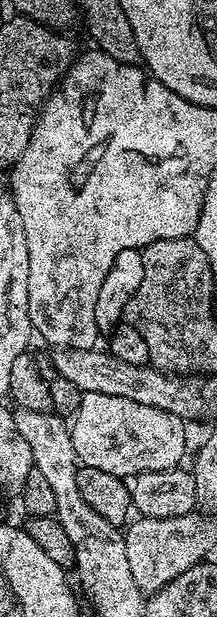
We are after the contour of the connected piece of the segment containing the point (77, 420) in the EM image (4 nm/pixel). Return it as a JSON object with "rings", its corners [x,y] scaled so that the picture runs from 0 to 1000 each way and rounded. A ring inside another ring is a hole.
{"rings":[[[387,635],[373,655],[327,679],[336,720],[359,746],[396,757],[475,760],[475,767],[512,767],[562,773],[608,773],[664,763],[747,763],[820,755],[853,737],[857,687],[820,673],[770,669],[696,656],[650,656],[641,650],[604,650],[604,643],[521,643],[512,637]]]}

